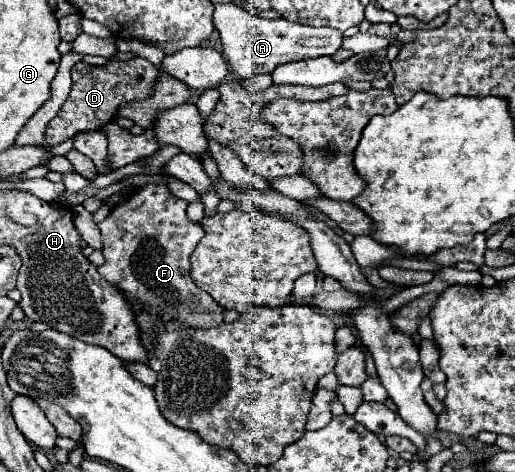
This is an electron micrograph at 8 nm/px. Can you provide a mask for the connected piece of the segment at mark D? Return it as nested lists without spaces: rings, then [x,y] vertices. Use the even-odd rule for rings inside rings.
[[[132,58],[128,62],[112,60],[104,68],[96,68],[86,62],[76,62],[70,72],[72,72],[70,96],[62,104],[60,112],[50,120],[44,132],[44,140],[50,146],[58,146],[78,132],[100,128],[104,122],[116,118],[116,110],[122,102],[142,100],[150,96],[150,90],[160,74],[160,70],[144,58]]]

